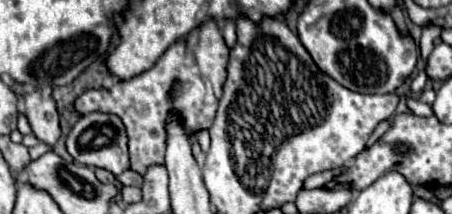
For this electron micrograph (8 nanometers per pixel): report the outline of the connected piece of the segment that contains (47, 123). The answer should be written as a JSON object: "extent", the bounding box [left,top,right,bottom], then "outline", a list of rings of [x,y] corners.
{"extent":[24,90,60,146],"outline":[[[32,90],[24,94],[26,116],[30,120],[32,132],[38,140],[54,146],[60,138],[60,124],[58,124],[58,110],[52,98],[44,98],[40,90]]]}

